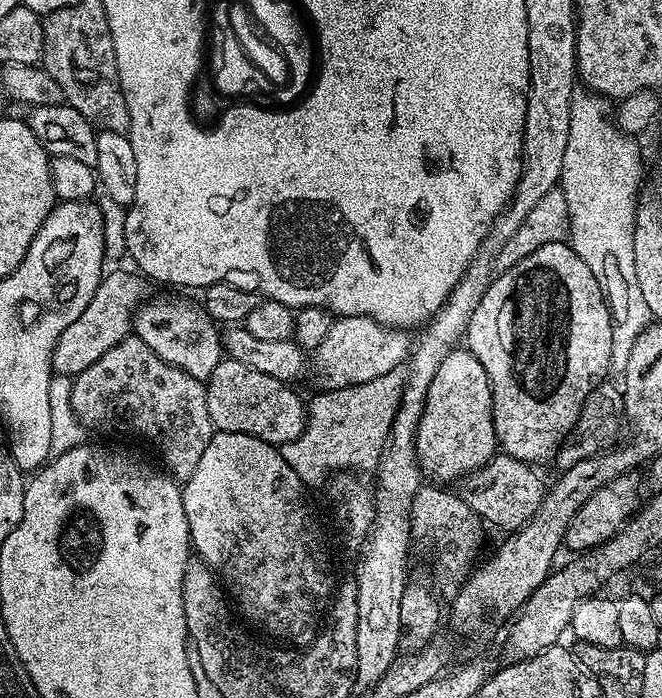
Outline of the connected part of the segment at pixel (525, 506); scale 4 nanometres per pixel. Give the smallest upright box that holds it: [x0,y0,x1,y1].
[462,454,546,530]

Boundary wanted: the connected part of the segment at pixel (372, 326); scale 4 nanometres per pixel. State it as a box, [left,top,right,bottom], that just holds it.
[314,316,410,389]

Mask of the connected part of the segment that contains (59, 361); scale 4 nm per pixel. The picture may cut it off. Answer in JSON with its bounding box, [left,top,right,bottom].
[52,271,149,378]

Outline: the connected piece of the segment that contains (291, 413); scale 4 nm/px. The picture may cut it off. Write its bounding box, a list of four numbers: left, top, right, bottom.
[206,358,306,446]

